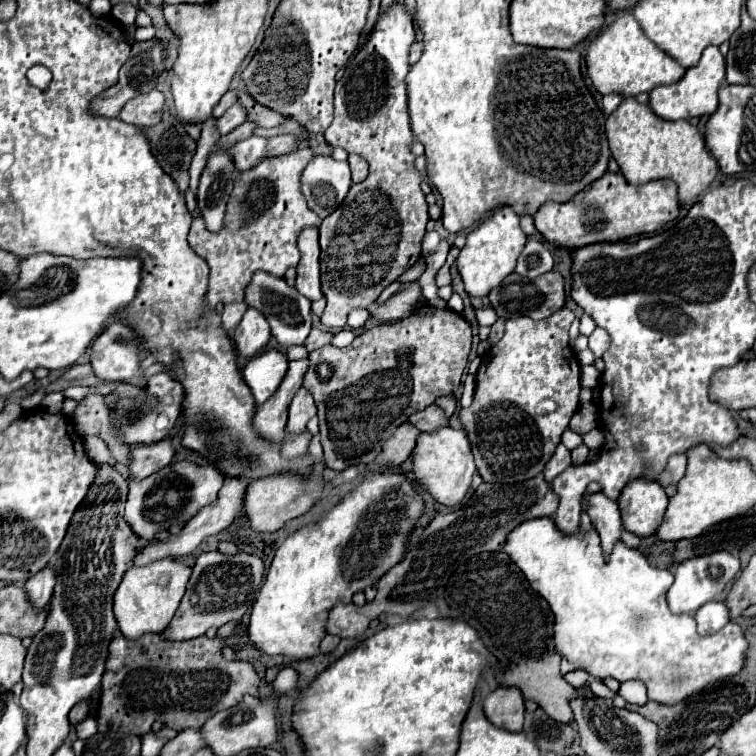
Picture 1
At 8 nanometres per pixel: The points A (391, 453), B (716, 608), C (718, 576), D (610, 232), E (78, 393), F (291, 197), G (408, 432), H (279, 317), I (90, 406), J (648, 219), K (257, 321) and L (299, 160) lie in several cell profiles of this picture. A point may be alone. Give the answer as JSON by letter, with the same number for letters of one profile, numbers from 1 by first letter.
{"A":1,"B":2,"C":3,"D":4,"E":5,"F":6,"G":1,"H":7,"I":8,"J":4,"K":9,"L":6}

